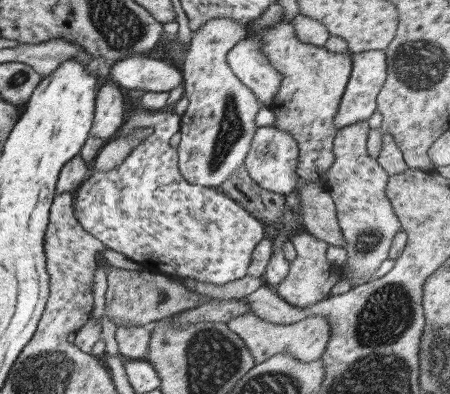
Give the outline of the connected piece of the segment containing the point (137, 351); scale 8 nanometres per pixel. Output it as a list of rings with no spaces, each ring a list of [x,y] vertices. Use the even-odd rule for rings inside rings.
[[[120,325],[115,332],[115,339],[122,358],[146,360],[151,337],[150,327],[127,327]]]

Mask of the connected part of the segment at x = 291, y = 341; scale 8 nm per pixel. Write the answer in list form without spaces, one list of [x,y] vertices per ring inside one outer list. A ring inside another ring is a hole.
[[[249,311],[229,320],[226,324],[245,342],[254,357],[255,364],[260,364],[279,352],[289,352],[300,362],[312,362],[321,358],[327,350],[328,341],[331,339],[330,325],[321,314],[309,316],[294,324],[274,324],[262,320]]]

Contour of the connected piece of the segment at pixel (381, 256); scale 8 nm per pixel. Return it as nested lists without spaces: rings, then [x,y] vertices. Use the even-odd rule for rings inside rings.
[[[368,120],[341,128],[333,140],[335,159],[326,173],[326,188],[335,205],[347,252],[346,261],[340,266],[342,278],[345,278],[346,272],[352,274],[353,280],[349,282],[355,286],[370,281],[380,264],[389,258],[390,247],[396,233],[401,230],[401,224],[386,197],[387,182],[389,175],[400,174],[409,168],[398,142],[391,134],[383,135],[377,158],[370,156],[367,149],[370,131]]]

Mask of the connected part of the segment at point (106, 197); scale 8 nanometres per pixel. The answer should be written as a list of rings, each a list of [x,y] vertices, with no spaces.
[[[134,111],[114,138],[125,137],[132,131],[150,128],[152,132],[134,148],[120,166],[114,170],[90,171],[90,175],[74,192],[73,211],[82,228],[94,238],[101,240],[107,248],[137,262],[145,268],[176,279],[192,278],[198,282],[226,284],[245,277],[256,245],[264,237],[265,225],[232,198],[214,187],[190,184],[178,168],[176,149],[170,145],[170,138],[180,130],[181,116],[168,112]]]

